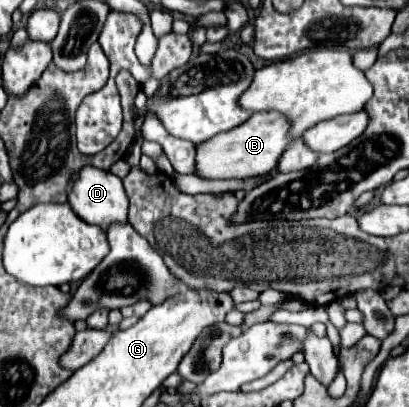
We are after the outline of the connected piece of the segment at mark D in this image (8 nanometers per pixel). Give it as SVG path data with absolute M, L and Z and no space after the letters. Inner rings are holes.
M83 167L79 171L79 175L73 179L71 187L69 187L69 205L73 207L73 211L87 223L91 225L99 225L105 233L109 231L111 225L115 223L127 223L127 211L129 211L129 201L127 195L123 191L121 179L115 177L109 171L101 171L97 167Z

